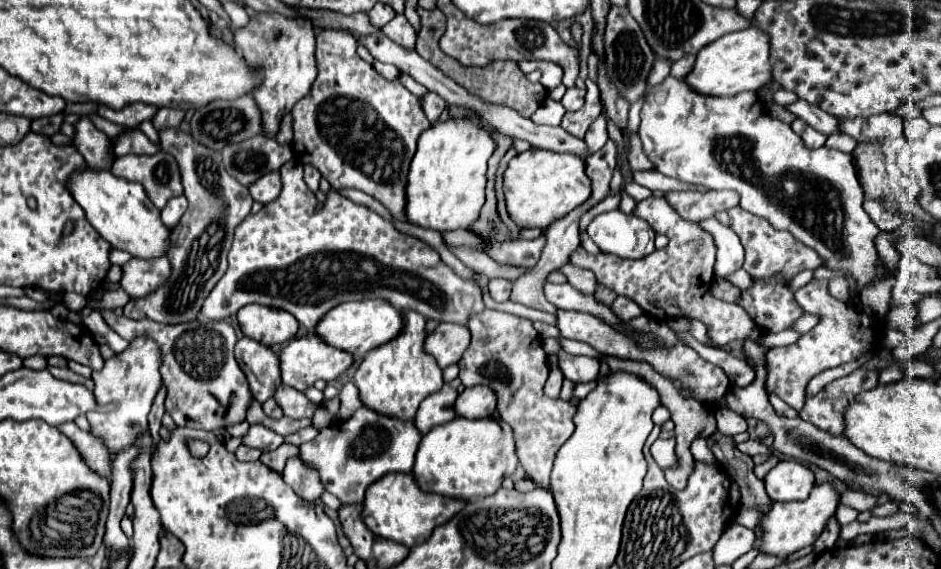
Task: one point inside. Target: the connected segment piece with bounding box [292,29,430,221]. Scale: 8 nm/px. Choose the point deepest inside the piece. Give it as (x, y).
(359, 130)

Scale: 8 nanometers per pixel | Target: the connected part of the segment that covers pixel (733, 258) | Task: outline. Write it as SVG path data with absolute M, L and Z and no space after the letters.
M702 219L700 227L710 233L716 243L716 275L726 277L728 273L740 269L744 261L744 251L736 233L732 233L732 229L722 225L718 219Z

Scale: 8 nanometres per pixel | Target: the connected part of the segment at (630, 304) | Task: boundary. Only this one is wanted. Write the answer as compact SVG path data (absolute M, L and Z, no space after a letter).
M616 297L616 301L612 303L612 309L614 309L614 313L620 317L620 319L624 319L624 321L630 321L630 319L634 319L634 317L640 317L642 313L644 313L644 309L640 307L640 305L636 305L632 299L628 299L628 297Z

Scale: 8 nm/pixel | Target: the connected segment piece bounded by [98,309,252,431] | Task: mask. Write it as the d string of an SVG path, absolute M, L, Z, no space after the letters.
M98 309L112 331L116 331L126 341L136 337L152 337L162 353L160 375L168 387L166 413L174 419L176 427L192 427L212 431L218 427L230 427L246 419L246 411L252 403L252 393L244 371L234 359L236 333L226 321L190 321L180 325L162 325L148 319L134 321L128 317L118 317L110 309Z

